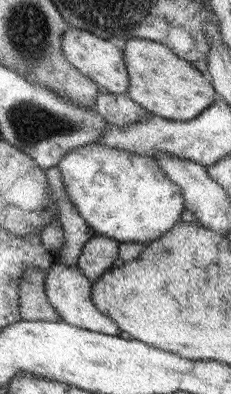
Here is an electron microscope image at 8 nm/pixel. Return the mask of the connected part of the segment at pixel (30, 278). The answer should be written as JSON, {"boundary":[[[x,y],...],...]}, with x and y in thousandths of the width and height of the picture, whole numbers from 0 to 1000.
{"boundary":[[[126,678],[100,688],[91,718],[82,718],[82,797],[108,815],[221,812],[264,815],[255,792],[221,777],[195,746],[199,695]]]}

